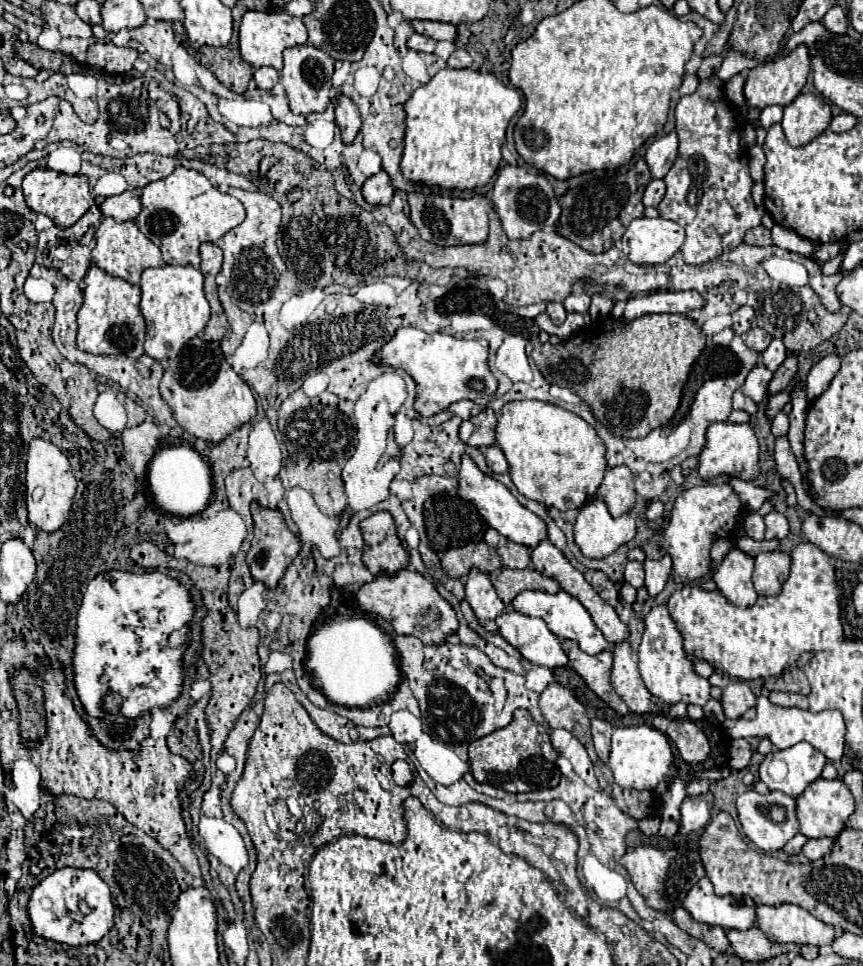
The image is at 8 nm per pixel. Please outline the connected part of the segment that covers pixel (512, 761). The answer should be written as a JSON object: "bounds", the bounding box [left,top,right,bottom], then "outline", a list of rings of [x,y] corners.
{"bounds":[469,710,561,794],"outline":[[[515,710],[513,722],[509,726],[479,738],[469,746],[471,774],[475,780],[513,794],[557,786],[561,780],[557,758],[559,754],[553,748],[549,734],[531,718],[527,710]]]}

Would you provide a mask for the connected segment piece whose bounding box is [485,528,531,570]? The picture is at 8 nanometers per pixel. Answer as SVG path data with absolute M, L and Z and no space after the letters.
M489 528L485 532L485 542L499 552L499 556L503 560L503 566L507 566L507 568L523 570L523 568L527 568L531 564L531 550L527 546L507 540L499 532L495 532L493 528Z

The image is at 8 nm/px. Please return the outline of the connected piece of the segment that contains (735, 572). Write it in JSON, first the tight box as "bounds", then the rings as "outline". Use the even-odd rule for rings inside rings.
{"bounds":[713,548,757,608],"outline":[[[735,548],[717,566],[713,580],[729,602],[733,602],[735,606],[747,608],[747,606],[753,606],[757,600],[751,574],[753,574],[753,558]]]}

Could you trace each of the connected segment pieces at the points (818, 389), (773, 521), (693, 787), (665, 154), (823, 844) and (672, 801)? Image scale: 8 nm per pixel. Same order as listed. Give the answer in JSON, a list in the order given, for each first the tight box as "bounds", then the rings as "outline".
[{"bounds":[805,356,841,402],"outline":[[[825,356],[821,362],[817,362],[811,368],[805,382],[807,402],[813,402],[827,390],[827,384],[831,384],[831,380],[835,378],[835,372],[839,370],[839,360],[841,360],[839,356]]]},{"bounds":[765,510,789,540],"outline":[[[775,510],[769,512],[765,516],[765,526],[767,526],[765,540],[773,540],[773,538],[781,540],[781,538],[785,538],[789,534],[789,522],[781,512],[775,512]]]},{"bounds":[687,780,710,796],"outline":[[[696,780],[687,784],[687,796],[697,796],[709,791],[710,782],[708,780]]]},{"bounds":[645,132,677,178],"outline":[[[675,132],[653,140],[653,144],[647,148],[647,154],[645,154],[645,160],[649,164],[653,178],[663,178],[671,170],[675,158],[677,158],[677,134]]]},{"bounds":[803,838,833,862],"outline":[[[817,838],[817,840],[809,840],[805,846],[803,846],[803,854],[815,862],[823,856],[827,856],[833,848],[833,838]]]},{"bounds":[661,782,685,822],"outline":[[[675,782],[675,784],[671,786],[671,790],[667,792],[665,802],[663,802],[661,818],[663,818],[663,816],[669,816],[669,818],[675,818],[675,820],[679,822],[679,820],[681,820],[679,808],[681,808],[683,798],[685,798],[685,784],[683,784],[683,782]]]}]

